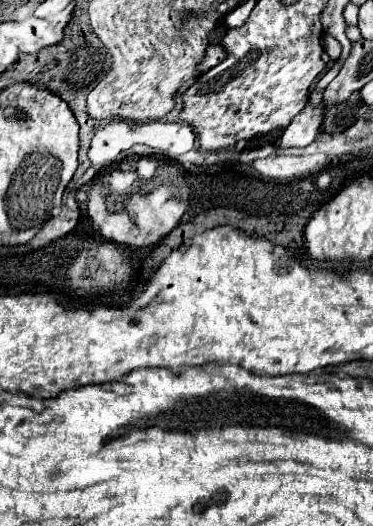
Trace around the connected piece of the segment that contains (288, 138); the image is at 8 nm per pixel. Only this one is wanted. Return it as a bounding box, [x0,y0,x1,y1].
[279,102,327,148]

